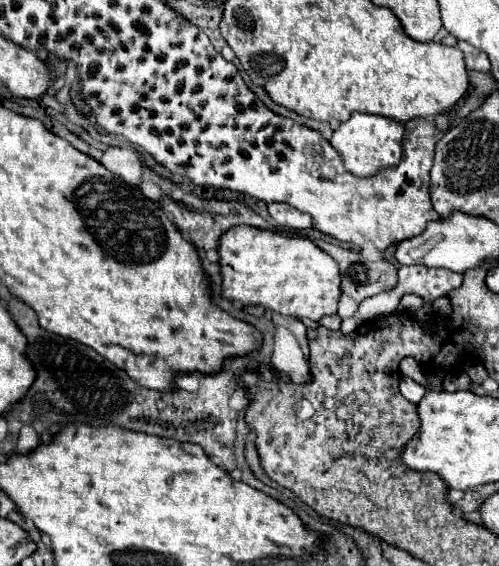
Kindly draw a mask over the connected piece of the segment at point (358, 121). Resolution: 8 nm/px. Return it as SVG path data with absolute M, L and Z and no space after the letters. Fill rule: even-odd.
M354 113L348 121L340 123L340 127L334 131L330 145L338 151L344 167L352 175L372 177L372 175L376 175L376 171L380 171L384 167L396 167L400 163L402 139L404 139L404 127L398 121L384 119L380 115Z

